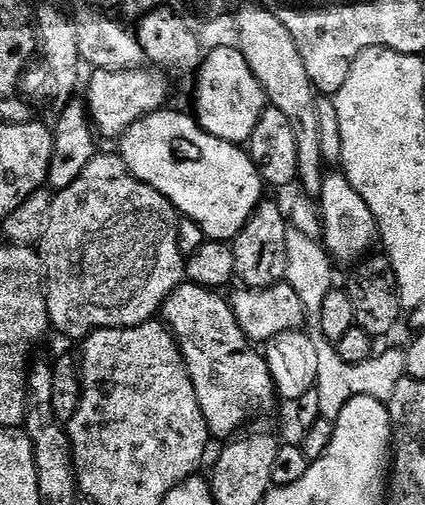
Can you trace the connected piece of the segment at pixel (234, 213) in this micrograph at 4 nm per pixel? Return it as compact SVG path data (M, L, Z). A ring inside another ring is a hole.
M163 108L148 114L128 127L120 139L120 161L133 178L138 178L145 186L161 194L175 211L179 210L184 217L191 218L206 233L209 241L229 243L253 216L258 203L263 201L263 180L249 153L241 145L221 142L211 134L205 134L193 117L178 116L170 109Z

